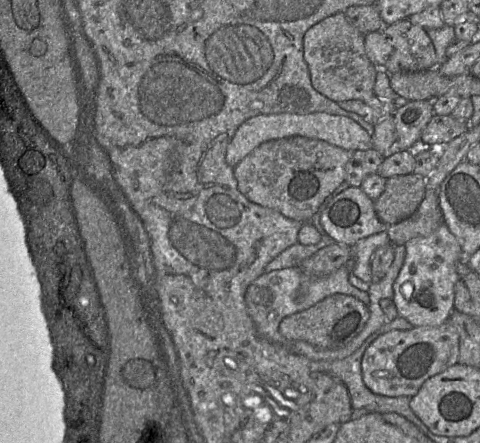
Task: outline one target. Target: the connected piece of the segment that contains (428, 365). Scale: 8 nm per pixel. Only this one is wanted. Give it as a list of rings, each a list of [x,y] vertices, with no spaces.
[[[450,319],[440,326],[391,330],[374,340],[361,359],[362,380],[375,394],[412,397],[430,377],[443,372],[459,359],[459,335]]]

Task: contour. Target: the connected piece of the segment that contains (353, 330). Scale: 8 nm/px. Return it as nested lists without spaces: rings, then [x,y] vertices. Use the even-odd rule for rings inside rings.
[[[334,294],[312,307],[286,316],[279,333],[288,341],[304,341],[321,349],[337,349],[347,345],[364,328],[369,319],[368,306],[347,294]]]

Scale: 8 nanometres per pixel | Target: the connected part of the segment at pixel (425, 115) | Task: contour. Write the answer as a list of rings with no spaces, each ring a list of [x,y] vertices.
[[[431,100],[400,101],[394,112],[395,149],[416,150],[431,117],[435,114]]]

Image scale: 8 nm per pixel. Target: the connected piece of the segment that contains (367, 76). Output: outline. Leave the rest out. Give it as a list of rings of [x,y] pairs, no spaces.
[[[344,12],[324,18],[305,32],[303,57],[313,88],[327,98],[337,103],[345,100],[368,102],[374,96],[379,68],[366,54],[364,35],[349,23]]]

